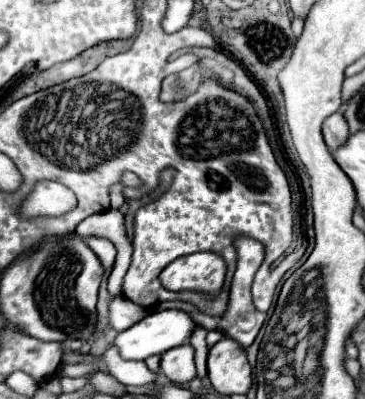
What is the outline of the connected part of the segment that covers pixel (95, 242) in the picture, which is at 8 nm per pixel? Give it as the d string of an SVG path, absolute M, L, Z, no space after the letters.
M90 237L90 239L84 239L88 243L88 247L98 255L98 259L102 261L102 265L106 269L112 267L114 263L114 257L116 257L116 247L114 243L110 243L108 239L102 239L102 237Z

